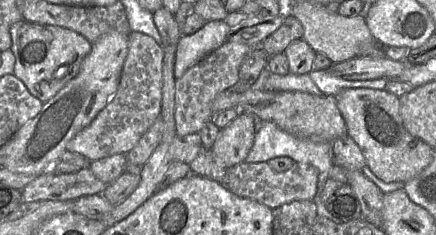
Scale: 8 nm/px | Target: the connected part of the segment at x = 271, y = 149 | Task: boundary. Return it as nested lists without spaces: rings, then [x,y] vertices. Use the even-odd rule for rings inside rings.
[[[256,118],[256,134],[254,138],[253,146],[245,158],[247,163],[260,163],[268,162],[271,159],[277,157],[289,157],[294,162],[308,163],[313,165],[318,171],[317,182],[317,194],[314,198],[314,202],[317,206],[318,216],[328,219],[334,219],[334,217],[325,208],[323,202],[320,200],[320,194],[323,190],[324,184],[329,179],[329,172],[334,164],[334,156],[332,143],[330,142],[314,142],[305,138],[298,138],[281,130],[276,124],[270,121],[257,120]]]

